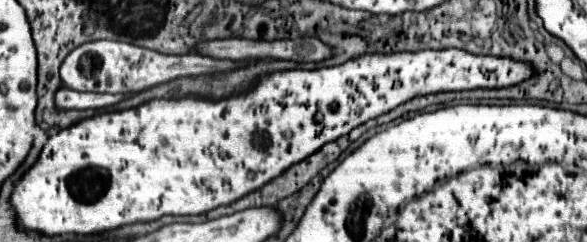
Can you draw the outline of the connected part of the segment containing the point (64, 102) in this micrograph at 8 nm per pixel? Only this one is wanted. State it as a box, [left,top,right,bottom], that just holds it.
[54,87,128,109]

